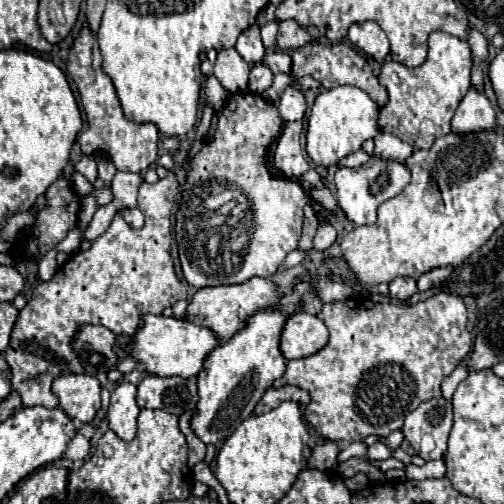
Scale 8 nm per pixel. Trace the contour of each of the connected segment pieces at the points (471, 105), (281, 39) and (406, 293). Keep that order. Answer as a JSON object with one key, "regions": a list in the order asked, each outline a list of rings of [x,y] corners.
{"regions":[[[[471,88],[461,100],[453,120],[451,130],[455,134],[471,134],[483,130],[495,130],[495,110],[483,92]]],[[[295,20],[279,22],[279,34],[277,34],[277,48],[279,50],[297,50],[305,46],[311,40],[305,28],[301,28]]],[[[397,278],[389,284],[391,296],[399,298],[399,300],[409,300],[415,292],[417,292],[417,284],[413,278]]]]}

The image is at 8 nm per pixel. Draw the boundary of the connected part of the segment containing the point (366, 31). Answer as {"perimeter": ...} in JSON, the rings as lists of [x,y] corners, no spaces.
{"perimeter":[[[363,22],[353,24],[349,28],[349,42],[363,50],[365,54],[373,56],[377,62],[383,62],[389,54],[389,40],[377,22]]]}

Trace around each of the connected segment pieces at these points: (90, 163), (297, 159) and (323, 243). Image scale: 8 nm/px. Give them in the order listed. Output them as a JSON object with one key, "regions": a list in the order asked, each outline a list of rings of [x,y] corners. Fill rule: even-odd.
{"regions":[[[[83,156],[83,158],[75,164],[75,170],[81,172],[91,184],[97,180],[97,164],[95,164],[95,158],[93,158],[93,156]]],[[[301,121],[287,123],[275,146],[275,168],[287,178],[301,178],[309,170],[309,162],[301,147],[302,131]]],[[[323,224],[315,234],[315,248],[325,250],[335,242],[335,238],[337,238],[337,230],[331,224]]]]}

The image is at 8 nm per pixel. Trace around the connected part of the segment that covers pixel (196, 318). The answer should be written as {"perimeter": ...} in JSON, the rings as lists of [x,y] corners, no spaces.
{"perimeter":[[[251,278],[243,284],[233,284],[233,286],[207,286],[207,288],[199,288],[189,298],[187,320],[215,332],[219,342],[227,342],[239,328],[245,326],[245,320],[253,312],[277,304],[279,298],[281,294],[275,290],[275,284],[269,278]]]}

